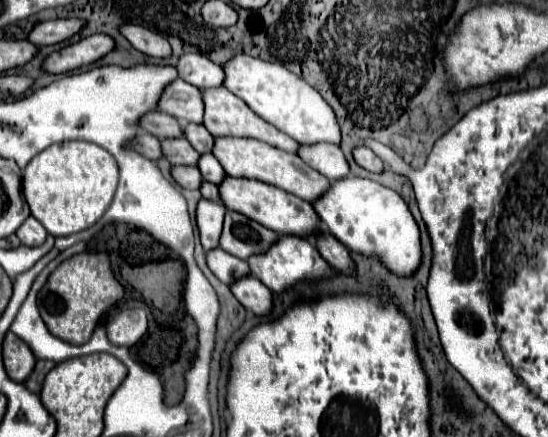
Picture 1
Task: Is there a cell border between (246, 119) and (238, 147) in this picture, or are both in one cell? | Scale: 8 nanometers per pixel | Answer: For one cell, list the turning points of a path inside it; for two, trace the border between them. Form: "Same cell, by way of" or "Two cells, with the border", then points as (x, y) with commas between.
Two cells, with the border (214, 137), (254, 138), (285, 150), (285, 152), (297, 153)

